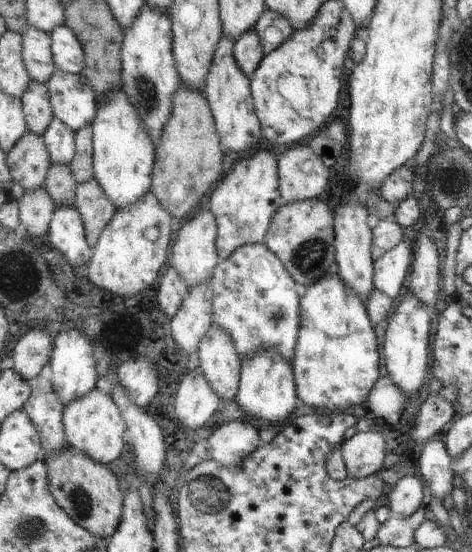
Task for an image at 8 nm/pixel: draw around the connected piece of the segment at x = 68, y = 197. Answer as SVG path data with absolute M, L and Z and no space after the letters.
M52 163L48 172L45 188L55 199L57 207L74 206L78 189L75 173L68 164L56 165Z

